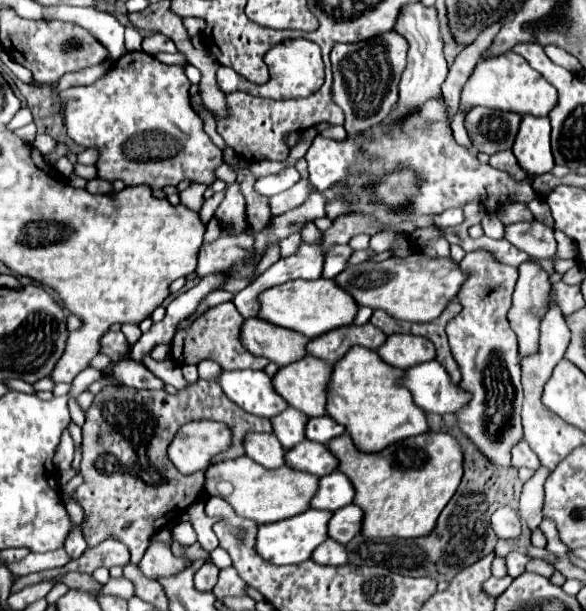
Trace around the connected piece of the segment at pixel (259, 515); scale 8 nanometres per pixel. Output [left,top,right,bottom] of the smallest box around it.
[206,457,318,525]

